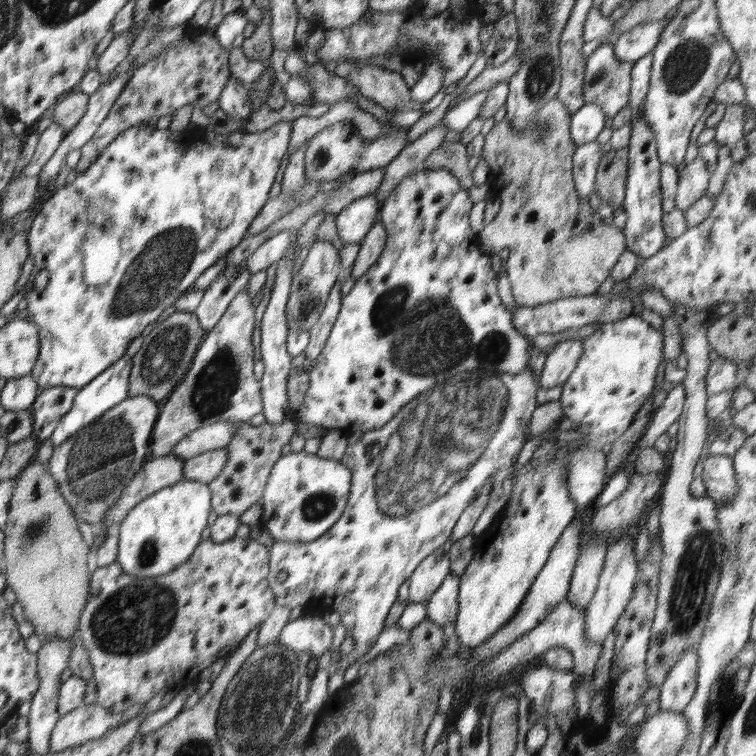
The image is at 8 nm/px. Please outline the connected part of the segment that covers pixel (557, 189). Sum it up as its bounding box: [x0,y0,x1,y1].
[478,96,626,307]

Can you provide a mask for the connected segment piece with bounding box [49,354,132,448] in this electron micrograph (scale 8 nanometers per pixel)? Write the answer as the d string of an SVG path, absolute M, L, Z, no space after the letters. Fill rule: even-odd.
M124 355L119 358L112 366L101 372L98 378L91 380L86 387L79 388L73 400L72 408L60 419L54 432L49 436L54 448L62 447L66 440L72 435L80 432L84 427L100 418L104 412L114 408L129 397L129 376L131 375L131 358L132 356Z

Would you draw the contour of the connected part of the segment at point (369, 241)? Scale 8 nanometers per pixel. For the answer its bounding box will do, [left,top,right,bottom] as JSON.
[351,220,387,278]

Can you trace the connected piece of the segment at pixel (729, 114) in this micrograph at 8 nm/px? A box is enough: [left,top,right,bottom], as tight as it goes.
[715,105,746,153]

